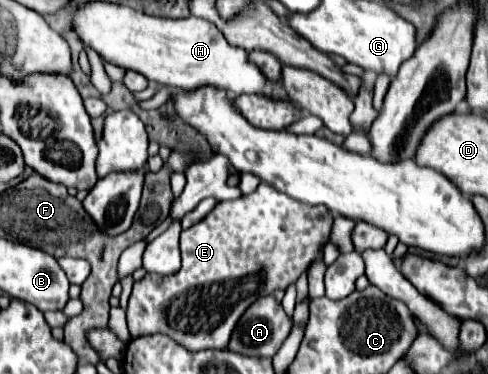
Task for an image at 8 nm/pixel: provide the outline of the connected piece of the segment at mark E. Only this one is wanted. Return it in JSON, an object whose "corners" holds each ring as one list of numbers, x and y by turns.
{"corners":[[261,182,249,196,219,202,201,222,181,232,183,266,179,272,171,276,145,274,143,280,133,284,127,308,127,326,131,338,165,334,187,350,227,348,235,324,253,302,273,294,275,290,287,290,297,282,301,272,315,260,321,244,329,240,331,222,333,216,329,216,325,206,303,204,275,190,267,182]]}

